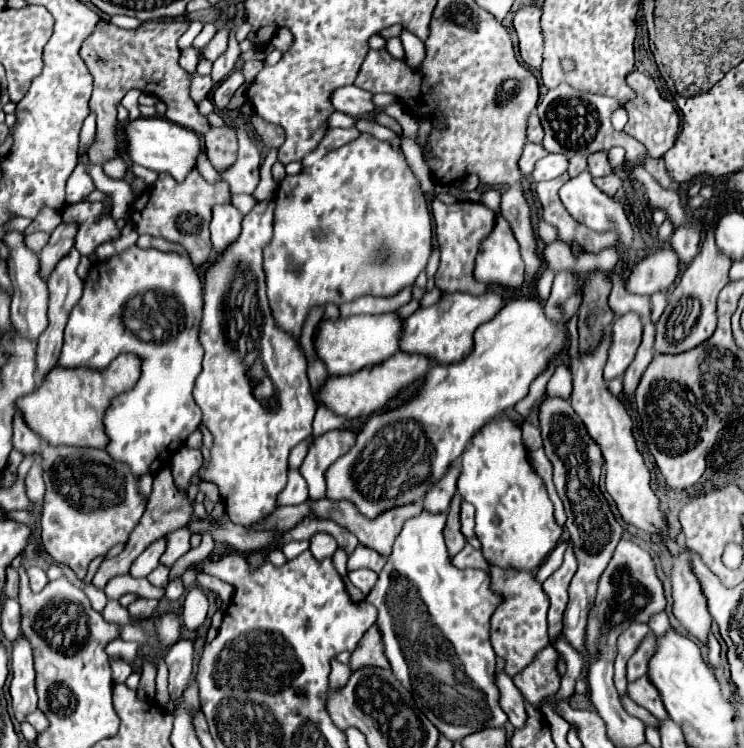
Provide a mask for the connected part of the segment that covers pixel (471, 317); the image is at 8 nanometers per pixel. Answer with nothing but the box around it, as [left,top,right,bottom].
[400,290,508,364]

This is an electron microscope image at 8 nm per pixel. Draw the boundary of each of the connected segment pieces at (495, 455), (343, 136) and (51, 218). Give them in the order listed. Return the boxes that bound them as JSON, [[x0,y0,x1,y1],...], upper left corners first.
[[458,416,562,572],[302,128,360,166],[24,208,62,236]]

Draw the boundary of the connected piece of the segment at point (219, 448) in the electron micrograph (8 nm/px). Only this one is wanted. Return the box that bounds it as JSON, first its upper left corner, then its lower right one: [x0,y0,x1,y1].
[194,200,316,528]

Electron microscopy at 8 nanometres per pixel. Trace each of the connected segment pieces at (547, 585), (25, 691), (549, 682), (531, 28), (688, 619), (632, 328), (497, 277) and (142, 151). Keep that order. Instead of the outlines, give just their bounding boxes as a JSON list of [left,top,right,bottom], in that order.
[[542,544,576,640],[10,636,38,722],[514,644,560,706],[514,2,544,70],[672,556,712,646],[604,312,642,382],[474,216,524,288],[117,103,206,182]]

